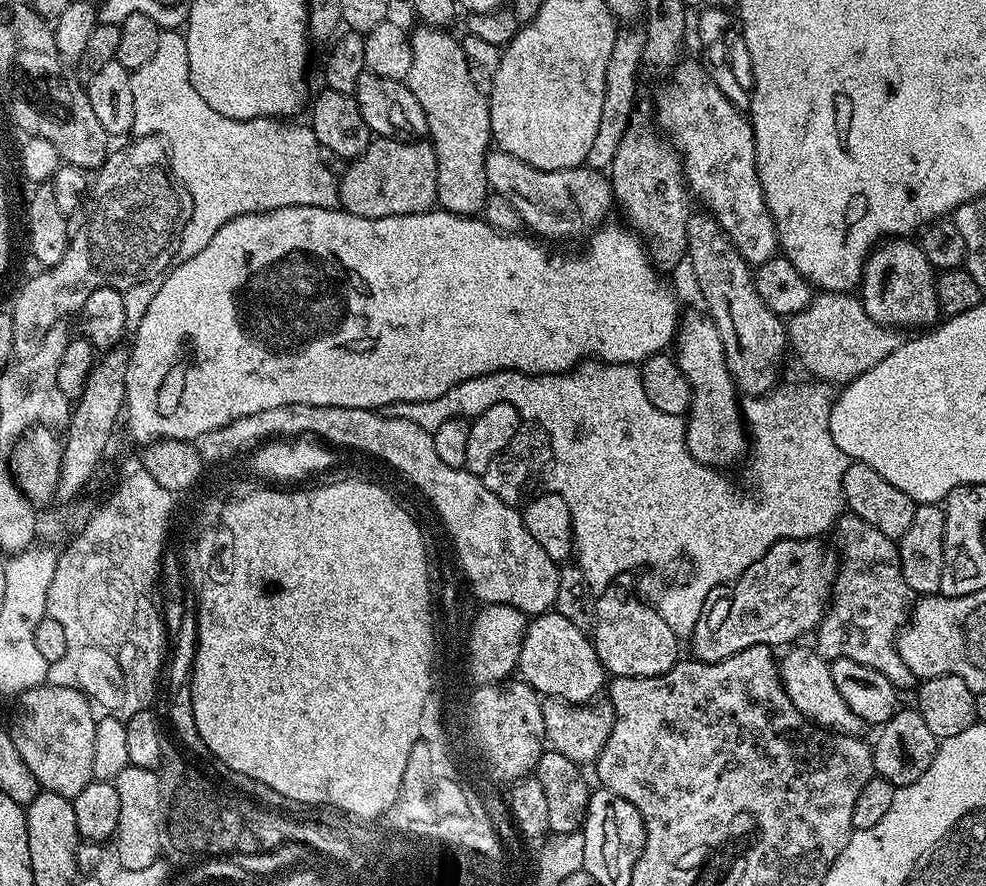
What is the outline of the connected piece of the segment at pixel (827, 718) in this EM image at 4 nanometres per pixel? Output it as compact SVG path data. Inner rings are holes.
M793 647L791 650L788 650L788 651L793 650L793 652L786 653L784 656L784 660L782 656L782 659L779 661L778 664L778 667L780 669L780 681L782 681L782 683L784 684L784 689L786 690L786 694L790 698L790 702L794 702L794 706L796 707L796 709L799 710L800 713L803 714L806 719L811 720L813 724L819 727L829 729L833 732L841 733L845 736L860 736L862 732L862 730L860 730L860 728L862 729L862 722L858 718L858 714L854 714L854 710L850 710L850 706L846 706L846 698L842 698L842 694L838 694L838 690L834 686L834 678L832 677L832 670L829 661L825 660L824 657L821 656L819 652L813 650L811 647L808 647L809 649L808 648L795 649L795 648L796 647Z

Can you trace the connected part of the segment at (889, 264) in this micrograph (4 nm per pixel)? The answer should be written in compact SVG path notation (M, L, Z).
M884 238L868 254L864 273L860 275L858 295L866 314L887 328L928 330L941 319L942 309L937 292L937 269L922 254L912 238Z

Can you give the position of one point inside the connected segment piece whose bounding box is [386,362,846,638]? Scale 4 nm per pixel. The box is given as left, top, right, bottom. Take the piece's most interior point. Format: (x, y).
(632, 487)

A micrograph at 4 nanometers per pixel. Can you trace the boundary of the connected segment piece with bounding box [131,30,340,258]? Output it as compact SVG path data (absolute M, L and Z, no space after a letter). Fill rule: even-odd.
M161 31L158 38L158 46L155 48L152 57L150 57L150 62L145 62L145 64L138 66L132 72L132 93L134 94L134 122L132 123L131 135L136 138L154 136L164 141L168 149L170 167L176 179L183 184L184 189L188 191L192 199L190 222L186 222L186 226L180 235L178 252L181 257L187 258L198 254L198 250L204 249L210 242L210 238L214 238L214 234L218 234L218 230L222 230L222 226L226 226L226 222L230 222L247 212L269 212L270 210L285 208L286 206L322 206L323 208L334 208L339 205L340 181L337 173L334 174L328 169L328 164L324 161L326 159L325 153L322 151L312 127L304 125L303 128L300 124L292 124L296 122L281 122L279 119L266 116L259 116L253 120L235 120L234 118L226 118L226 114L218 114L218 110L214 110L214 106L208 105L202 99L202 94L198 94L198 90L194 90L194 82L190 82L186 35L183 31Z

